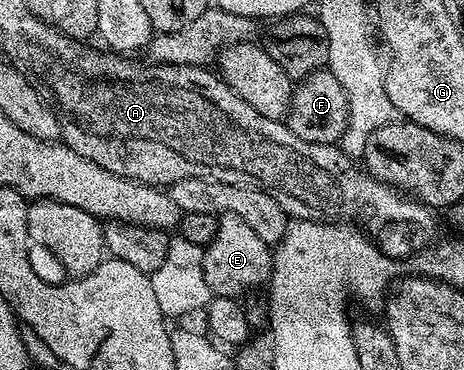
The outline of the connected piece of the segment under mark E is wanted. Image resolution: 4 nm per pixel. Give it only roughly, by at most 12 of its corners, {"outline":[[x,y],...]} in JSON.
{"outline":[[230,213],[205,248],[214,296],[268,284],[270,244]]}

